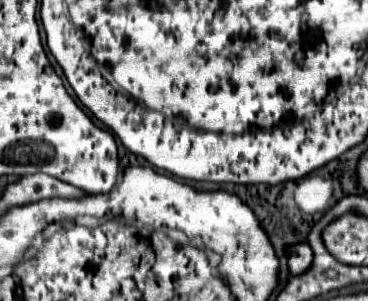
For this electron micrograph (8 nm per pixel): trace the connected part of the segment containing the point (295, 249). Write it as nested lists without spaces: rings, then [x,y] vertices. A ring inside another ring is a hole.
[[[296,242],[290,246],[288,268],[292,274],[302,274],[306,266],[310,266],[310,262],[312,262],[312,250],[306,242]]]

